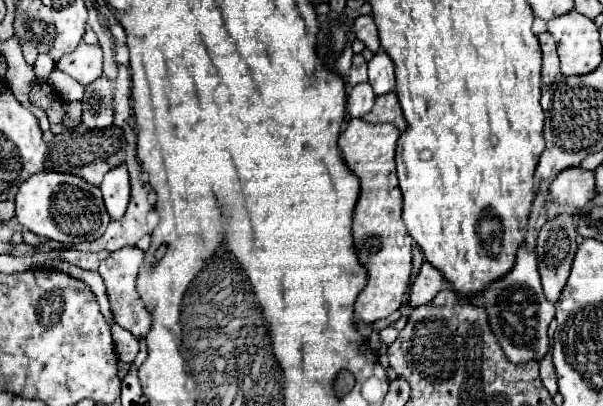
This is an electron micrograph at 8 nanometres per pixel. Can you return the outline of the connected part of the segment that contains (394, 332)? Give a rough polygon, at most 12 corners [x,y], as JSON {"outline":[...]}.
{"outline":[[398,318],[394,324],[380,332],[384,344],[392,344],[398,332],[406,326],[406,318]]}

